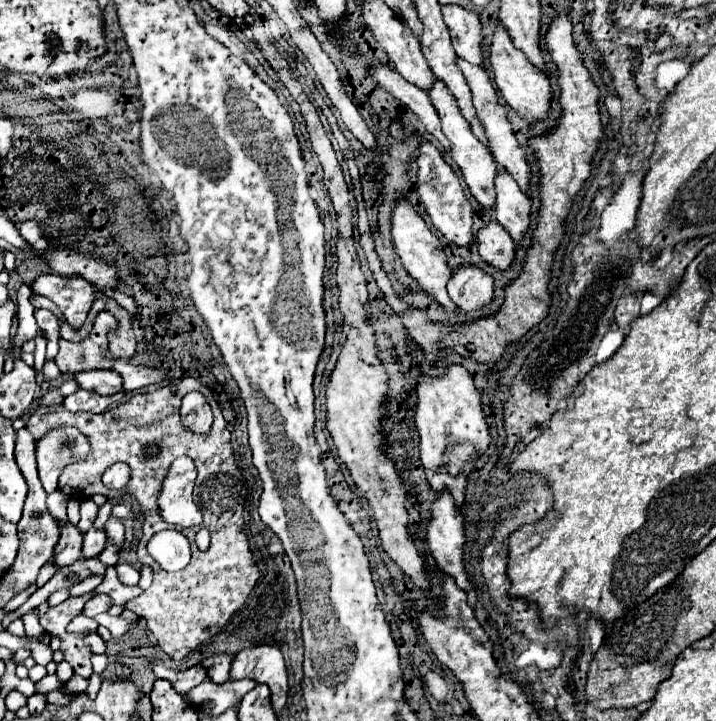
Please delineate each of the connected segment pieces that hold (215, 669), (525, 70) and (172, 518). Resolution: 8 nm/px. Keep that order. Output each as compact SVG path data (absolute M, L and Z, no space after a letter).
M211 655L201 661L201 665L207 669L207 679L215 683L225 683L229 679L229 667L231 667L231 655Z
M497 21L495 33L491 37L489 61L491 61L493 73L495 73L495 85L499 87L505 101L529 123L543 119L545 113L549 111L549 99L551 99L549 79L545 73L539 73L539 69L535 69L535 65L531 65L531 61L527 61L527 55L523 55L523 51L515 49L515 45L507 33L507 27L501 21Z
M179 457L169 467L167 479L163 481L161 497L157 499L161 517L179 527L199 527L201 511L193 503L193 485L195 485L195 463L191 457Z

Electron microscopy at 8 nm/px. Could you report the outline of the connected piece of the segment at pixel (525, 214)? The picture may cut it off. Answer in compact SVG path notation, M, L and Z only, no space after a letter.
M499 169L495 175L495 195L495 219L509 231L513 241L519 243L531 223L529 199L505 169Z

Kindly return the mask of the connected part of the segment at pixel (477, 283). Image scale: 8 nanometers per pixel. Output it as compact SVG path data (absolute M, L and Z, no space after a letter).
M473 263L459 265L451 269L447 291L455 305L473 311L493 299L493 279Z

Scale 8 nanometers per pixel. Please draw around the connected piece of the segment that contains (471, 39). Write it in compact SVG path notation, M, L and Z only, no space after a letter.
M441 5L441 13L445 25L451 29L455 53L473 65L483 65L479 15L459 5Z

